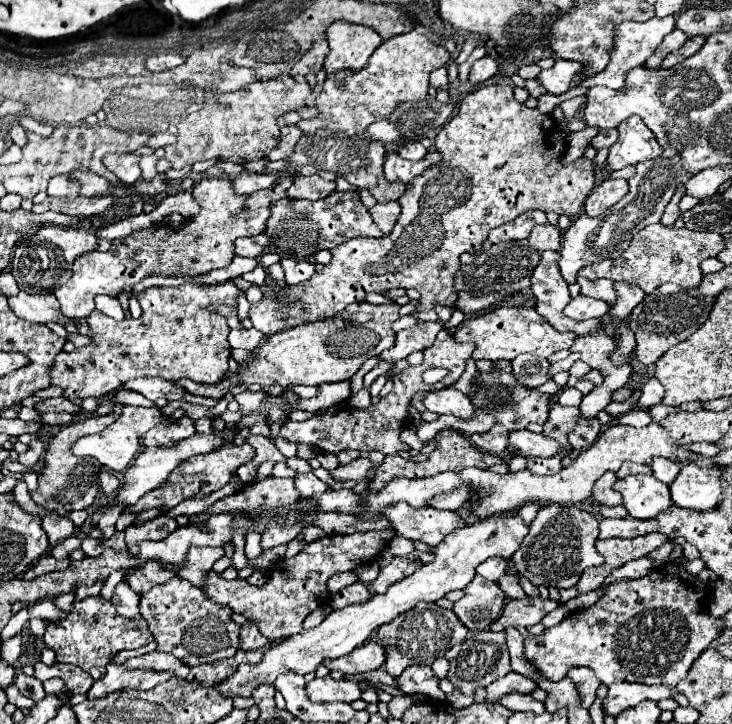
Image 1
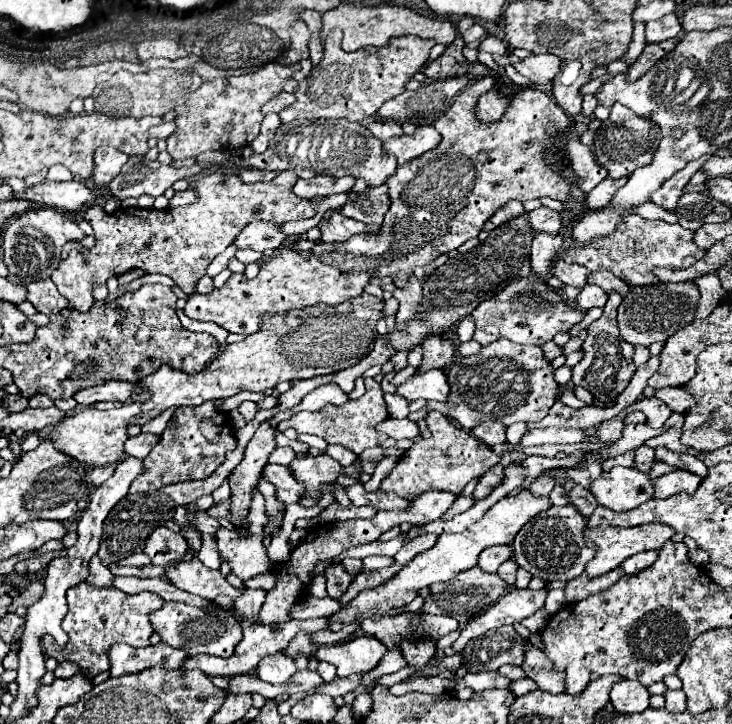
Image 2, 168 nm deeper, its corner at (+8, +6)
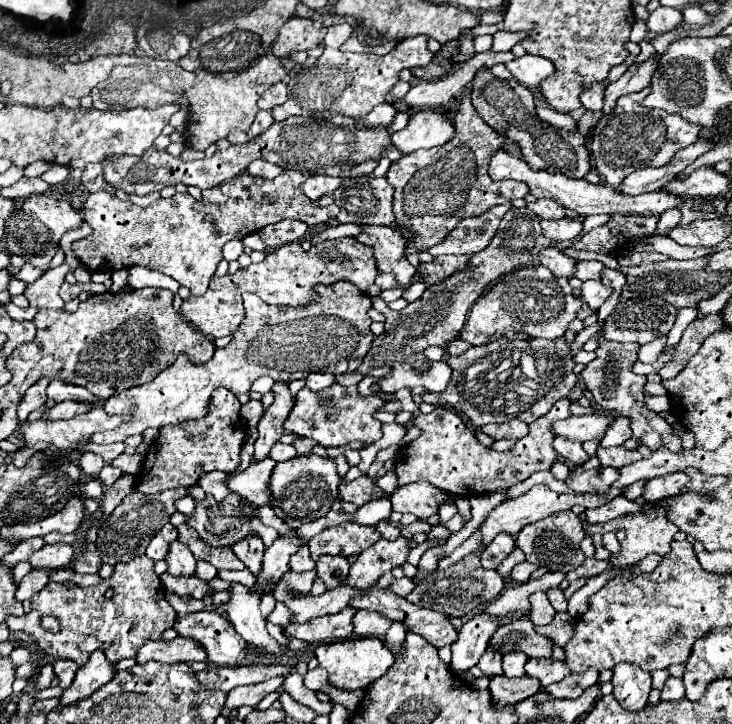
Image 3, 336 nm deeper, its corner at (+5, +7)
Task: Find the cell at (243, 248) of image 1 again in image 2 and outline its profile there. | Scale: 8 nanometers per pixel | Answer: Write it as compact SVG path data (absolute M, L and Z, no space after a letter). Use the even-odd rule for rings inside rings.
M251 222L247 224L241 234L235 238L235 246L239 250L245 250L245 248L251 248L251 250L257 250L257 252L265 252L265 250L275 250L281 246L285 234L279 232L279 226L277 224L271 224L271 222Z

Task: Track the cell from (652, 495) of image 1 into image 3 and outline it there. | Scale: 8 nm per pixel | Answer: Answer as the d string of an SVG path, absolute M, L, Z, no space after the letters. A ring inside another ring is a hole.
M594 467L582 473L570 473L564 483L576 493L600 493L604 495L608 487L618 479L618 471L612 467Z

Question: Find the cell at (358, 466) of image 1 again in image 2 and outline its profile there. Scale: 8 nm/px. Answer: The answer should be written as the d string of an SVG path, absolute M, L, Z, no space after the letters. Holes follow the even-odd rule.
M321 454L317 458L313 456L305 456L305 458L297 458L293 464L289 464L291 472L295 472L295 476L299 476L305 484L307 484L307 492L301 500L303 506L313 506L315 496L319 496L319 484L323 482L335 482L335 478L341 472L341 464L337 460L333 460L327 454Z

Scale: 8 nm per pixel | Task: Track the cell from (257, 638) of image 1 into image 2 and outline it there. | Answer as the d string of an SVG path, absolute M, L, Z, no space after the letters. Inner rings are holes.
M245 590L245 594L235 600L235 618L239 622L253 622L265 600L265 590Z

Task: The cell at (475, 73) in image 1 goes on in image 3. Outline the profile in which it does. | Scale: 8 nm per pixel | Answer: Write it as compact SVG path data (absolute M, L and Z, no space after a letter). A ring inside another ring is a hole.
M498 31L498 33L494 35L494 45L492 45L492 49L494 49L494 51L510 51L516 43L524 41L526 37L528 37L528 33L524 33L524 31L520 31L520 33Z

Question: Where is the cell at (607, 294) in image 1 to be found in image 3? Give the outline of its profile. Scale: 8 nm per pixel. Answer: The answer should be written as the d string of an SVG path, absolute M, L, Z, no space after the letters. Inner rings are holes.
M546 247L538 253L538 261L540 265L548 267L554 275L562 275L562 277L572 277L574 275L574 259L570 259L568 255L564 255L562 251L554 249L554 247Z

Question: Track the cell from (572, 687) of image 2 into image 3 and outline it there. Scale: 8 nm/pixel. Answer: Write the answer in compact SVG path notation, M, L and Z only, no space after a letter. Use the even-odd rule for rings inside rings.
M588 669L584 673L568 673L562 681L544 687L544 691L550 697L556 697L556 699L576 699L588 687L596 685L598 683L598 677L600 677L600 673L596 669Z

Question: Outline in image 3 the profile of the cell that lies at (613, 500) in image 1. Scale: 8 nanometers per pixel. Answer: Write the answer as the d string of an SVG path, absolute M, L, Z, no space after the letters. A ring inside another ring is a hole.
M556 435L552 443L554 443L556 453L560 453L560 455L562 455L568 463L572 463L572 465L580 465L582 461L588 459L586 451L582 449L582 443L578 443L578 441L570 441L570 439L566 439L566 437Z

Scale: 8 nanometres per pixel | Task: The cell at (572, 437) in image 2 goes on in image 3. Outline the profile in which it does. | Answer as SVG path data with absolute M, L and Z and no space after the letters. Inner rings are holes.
M594 411L588 415L580 415L580 417L570 415L568 419L554 423L554 433L574 439L574 441L580 441L580 443L584 443L588 439L600 441L606 435L612 421L614 419L602 411Z

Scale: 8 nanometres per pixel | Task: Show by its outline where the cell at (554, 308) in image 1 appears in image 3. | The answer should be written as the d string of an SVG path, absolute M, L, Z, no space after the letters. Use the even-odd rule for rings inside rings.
M564 217L564 219L556 219L556 221L546 219L546 221L542 221L542 229L544 229L544 237L548 237L548 239L570 241L582 231L582 221L572 219L572 217Z

